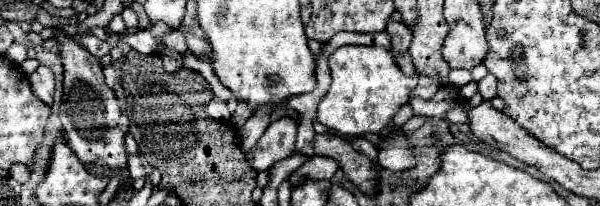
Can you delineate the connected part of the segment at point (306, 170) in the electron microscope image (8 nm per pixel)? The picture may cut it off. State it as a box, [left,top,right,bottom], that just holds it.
[289,156,339,188]

